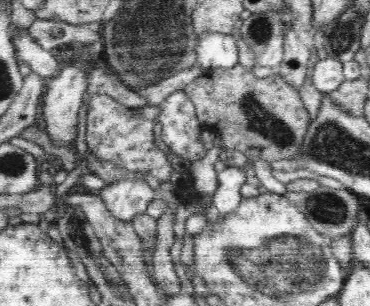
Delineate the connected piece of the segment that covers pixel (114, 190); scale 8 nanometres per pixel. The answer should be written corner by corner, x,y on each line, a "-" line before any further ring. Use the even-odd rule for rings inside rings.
122,179
107,183
99,191
107,209
123,221
146,211
148,203
157,197
157,192
145,180

